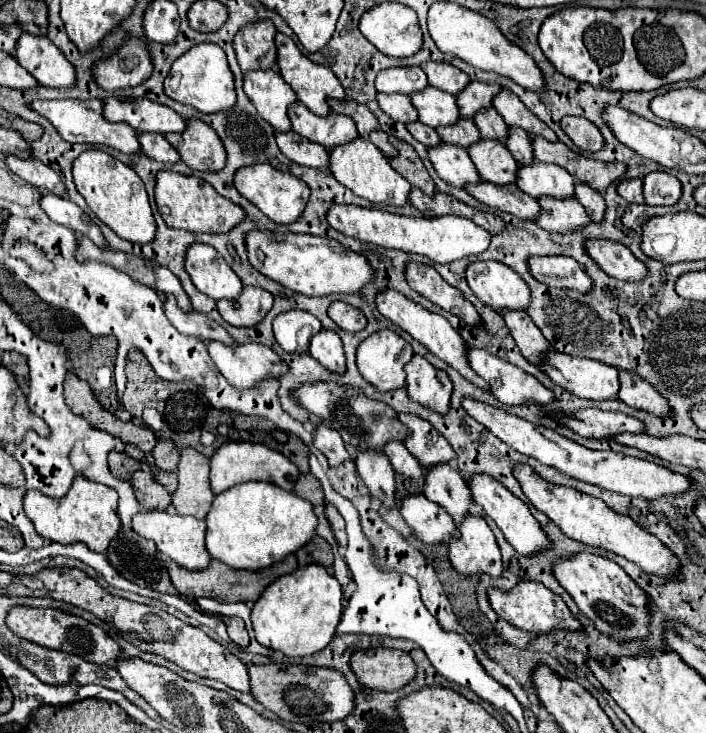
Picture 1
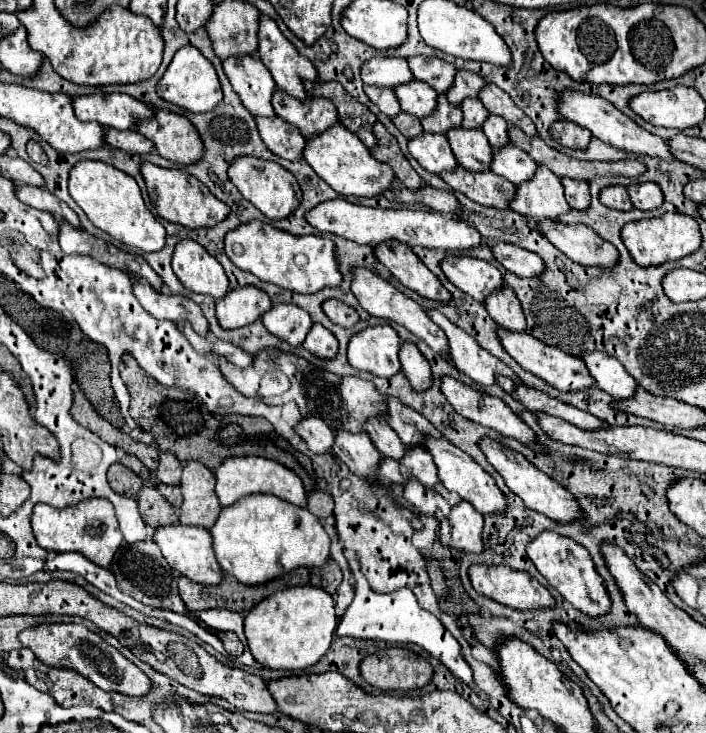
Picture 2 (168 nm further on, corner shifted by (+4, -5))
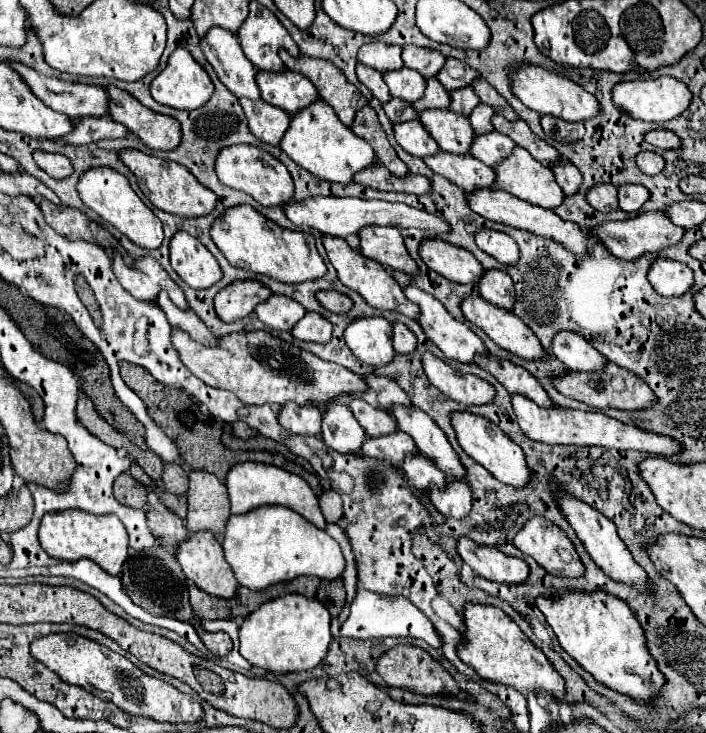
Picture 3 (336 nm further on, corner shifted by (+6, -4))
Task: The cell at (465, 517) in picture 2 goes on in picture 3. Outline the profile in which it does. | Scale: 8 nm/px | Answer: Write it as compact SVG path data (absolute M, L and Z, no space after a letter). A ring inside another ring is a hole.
M448 481L444 489L428 489L434 507L446 515L460 519L472 509L472 495L466 481Z

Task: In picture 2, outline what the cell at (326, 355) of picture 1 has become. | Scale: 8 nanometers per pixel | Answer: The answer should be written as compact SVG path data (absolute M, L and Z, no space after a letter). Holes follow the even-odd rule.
M314 324L310 328L310 334L306 336L306 342L302 346L322 360L334 360L338 354L338 340L322 324Z

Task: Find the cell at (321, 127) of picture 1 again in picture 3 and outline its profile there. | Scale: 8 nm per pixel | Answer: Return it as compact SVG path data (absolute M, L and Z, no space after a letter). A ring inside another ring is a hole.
M260 69L256 73L256 83L264 101L284 109L290 115L318 99L316 87L306 77L300 77L300 73L292 73L288 69L280 73L268 73Z

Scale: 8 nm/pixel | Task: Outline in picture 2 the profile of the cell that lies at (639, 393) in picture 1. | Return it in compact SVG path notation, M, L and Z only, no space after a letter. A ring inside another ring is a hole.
M590 352L584 354L582 358L600 390L608 392L614 400L634 398L634 390L638 390L638 382L634 382L634 378L624 370L624 366L616 358L604 352Z

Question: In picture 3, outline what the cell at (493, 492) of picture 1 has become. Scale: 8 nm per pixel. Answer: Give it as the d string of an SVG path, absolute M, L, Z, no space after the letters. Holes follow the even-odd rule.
M396 405L396 409L392 409L392 415L398 423L398 429L408 433L414 439L418 451L430 457L446 473L448 479L466 477L466 471L460 465L460 459L450 447L446 435L438 429L438 425L424 411L416 407Z

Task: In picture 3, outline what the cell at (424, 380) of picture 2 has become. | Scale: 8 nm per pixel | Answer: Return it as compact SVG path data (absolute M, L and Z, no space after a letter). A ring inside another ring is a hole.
M392 323L392 331L394 331L394 349L400 355L408 355L416 349L416 335L404 325L404 323Z

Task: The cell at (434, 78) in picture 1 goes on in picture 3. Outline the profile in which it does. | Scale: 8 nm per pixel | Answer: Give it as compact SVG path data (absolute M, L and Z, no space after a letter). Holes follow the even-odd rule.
M404 45L402 47L402 61L406 67L416 69L422 77L436 77L438 69L442 69L446 57L440 51L428 49L428 47L416 47L416 45Z

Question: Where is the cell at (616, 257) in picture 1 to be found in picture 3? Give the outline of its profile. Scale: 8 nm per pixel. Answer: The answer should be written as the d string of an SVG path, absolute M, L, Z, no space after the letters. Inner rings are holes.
M476 189L476 193L466 193L466 201L468 201L468 207L474 213L478 213L480 217L484 217L488 221L512 225L516 229L524 229L524 231L530 231L530 233L536 233L536 235L542 235L542 237L550 237L550 239L562 243L566 249L570 249L570 251L574 251L578 255L582 255L586 251L588 233L582 227L578 227L578 225L562 221L550 209L542 209L542 207L530 205L526 201L520 201L518 197L512 197L512 195L508 195L504 191L496 191L496 189Z

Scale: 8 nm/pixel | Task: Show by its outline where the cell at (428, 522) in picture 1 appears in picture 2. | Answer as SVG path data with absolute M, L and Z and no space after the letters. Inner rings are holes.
M412 480L404 486L404 500L416 508L418 516L434 516L438 510L446 516L450 514L448 502L442 498L442 494L434 490L426 490L420 482Z

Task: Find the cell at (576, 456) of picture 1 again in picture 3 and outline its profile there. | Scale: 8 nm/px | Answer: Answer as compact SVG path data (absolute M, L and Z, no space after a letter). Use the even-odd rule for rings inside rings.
M430 351L422 355L422 365L430 383L458 403L484 405L494 399L496 391L488 381L476 375L462 375L460 371L452 369L446 361L438 359Z

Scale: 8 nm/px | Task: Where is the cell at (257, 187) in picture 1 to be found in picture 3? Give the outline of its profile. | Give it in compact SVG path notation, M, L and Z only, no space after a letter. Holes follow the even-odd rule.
M254 145L224 147L216 157L216 173L224 185L248 193L264 207L284 205L294 195L294 183L292 183L288 169L274 155Z

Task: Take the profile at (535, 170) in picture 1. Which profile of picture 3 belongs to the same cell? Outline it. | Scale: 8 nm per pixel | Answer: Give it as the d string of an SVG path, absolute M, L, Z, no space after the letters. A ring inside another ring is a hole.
M492 131L488 135L476 135L476 141L472 141L472 157L480 159L488 167L494 167L512 153L514 145L516 143L510 137L498 131Z

